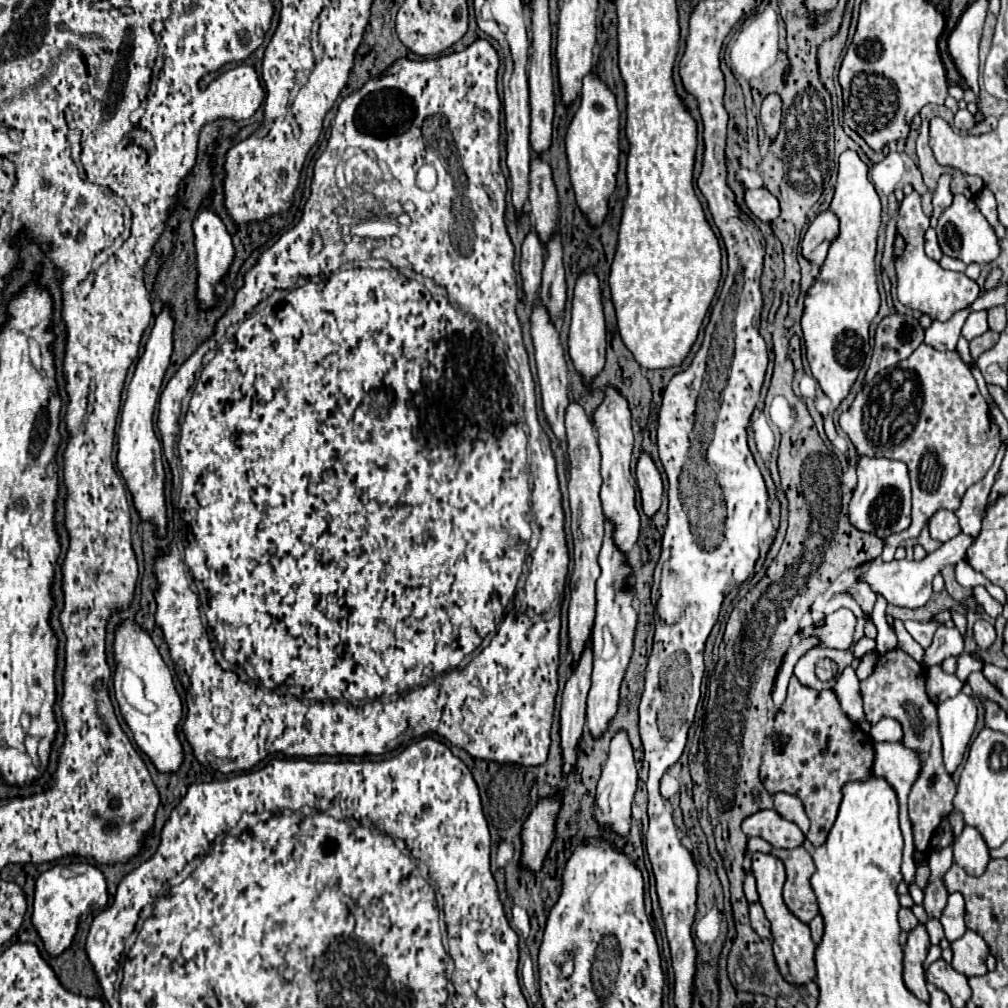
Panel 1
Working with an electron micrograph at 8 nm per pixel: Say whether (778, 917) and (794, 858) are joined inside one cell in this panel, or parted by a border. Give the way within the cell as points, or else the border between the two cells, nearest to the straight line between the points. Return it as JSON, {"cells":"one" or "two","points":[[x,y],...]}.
{"cells":"two","points":[[753,853],[771,854],[782,860],[786,871],[786,881],[783,885],[784,904],[786,904],[788,910],[798,920],[808,925]]}

